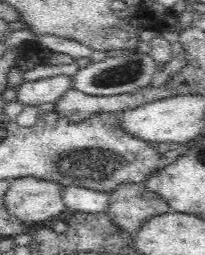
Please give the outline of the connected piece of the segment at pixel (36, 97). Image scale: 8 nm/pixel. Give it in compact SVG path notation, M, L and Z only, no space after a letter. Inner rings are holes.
M58 74L48 78L27 81L20 84L16 90L16 98L26 104L45 104L60 99L72 88L71 75Z

